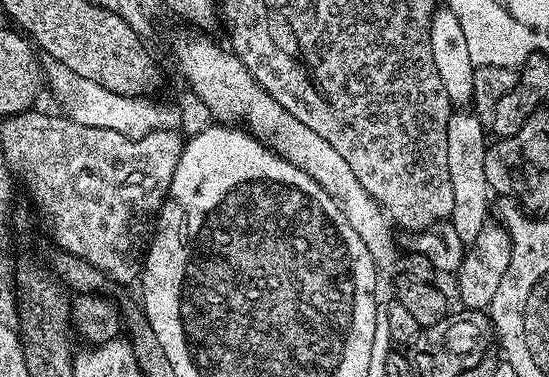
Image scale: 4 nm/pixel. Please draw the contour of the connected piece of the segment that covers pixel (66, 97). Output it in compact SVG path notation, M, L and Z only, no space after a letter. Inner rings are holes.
M51 63L51 68L46 72L46 80L54 91L56 99L62 103L61 111L75 120L77 124L87 124L116 130L125 137L138 139L154 132L156 129L168 129L177 131L180 124L180 114L172 106L166 104L162 107L150 101L146 96L132 95L129 93L116 93L100 86L99 83L89 81L88 78L80 78L79 75L68 70L67 66Z

